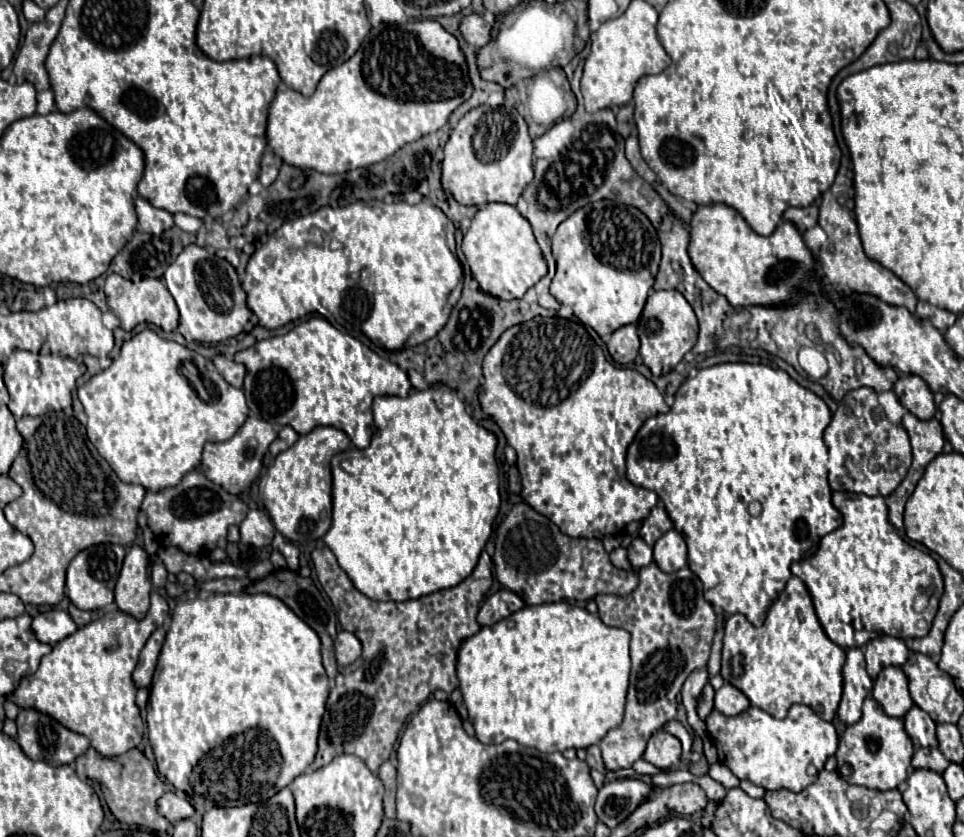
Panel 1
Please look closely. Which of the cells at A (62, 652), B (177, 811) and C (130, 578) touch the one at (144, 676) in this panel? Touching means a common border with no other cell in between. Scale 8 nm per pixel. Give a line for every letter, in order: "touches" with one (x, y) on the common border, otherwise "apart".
A: touches (139, 655)
B: apart
C: apart

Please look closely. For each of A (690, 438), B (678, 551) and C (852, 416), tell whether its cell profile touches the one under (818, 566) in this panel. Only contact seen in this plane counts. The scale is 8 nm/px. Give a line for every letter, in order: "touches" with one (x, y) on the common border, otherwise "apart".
A: touches (823, 535)
B: apart
C: touches (858, 493)

